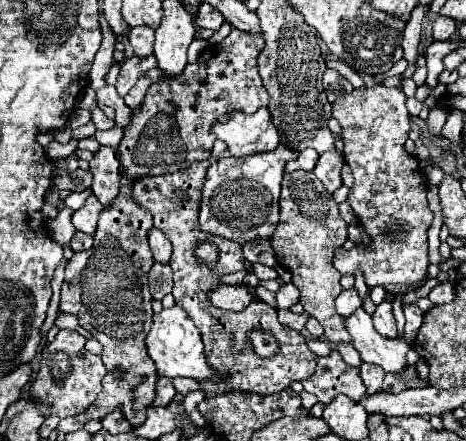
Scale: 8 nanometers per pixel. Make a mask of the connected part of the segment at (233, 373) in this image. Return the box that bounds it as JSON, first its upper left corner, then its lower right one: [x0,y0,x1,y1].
[133,162,317,394]

